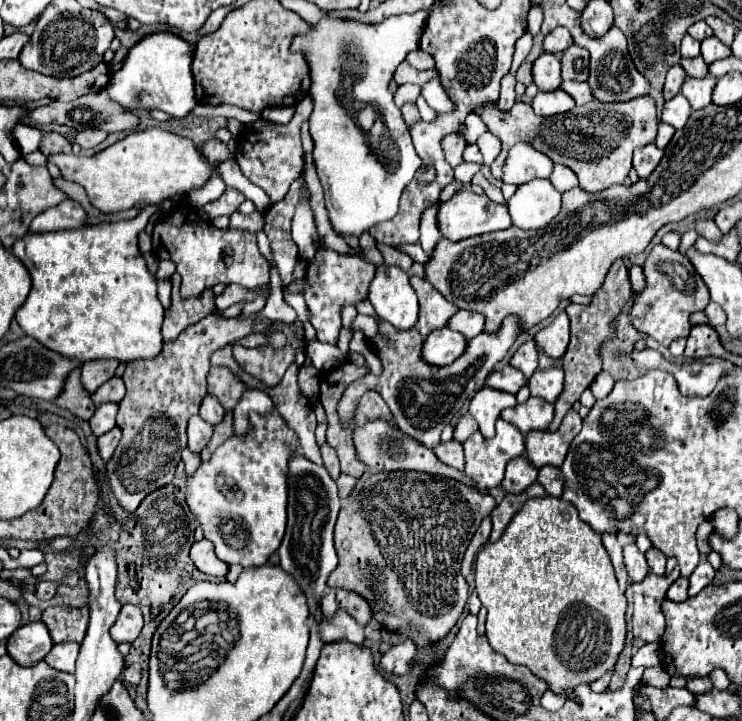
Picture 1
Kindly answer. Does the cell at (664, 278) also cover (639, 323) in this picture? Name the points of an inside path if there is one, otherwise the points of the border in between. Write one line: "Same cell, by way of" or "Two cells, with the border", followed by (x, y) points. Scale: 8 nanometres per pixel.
Same cell, by way of (657, 317)

